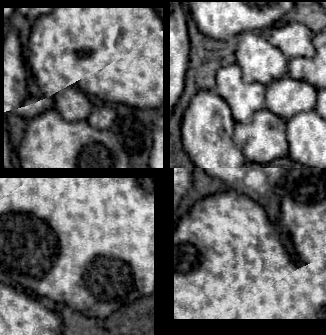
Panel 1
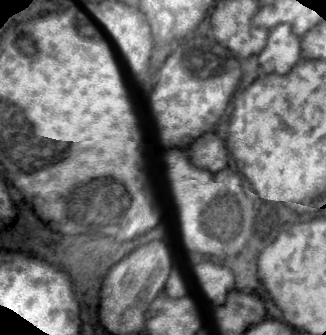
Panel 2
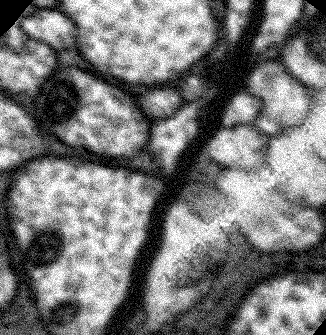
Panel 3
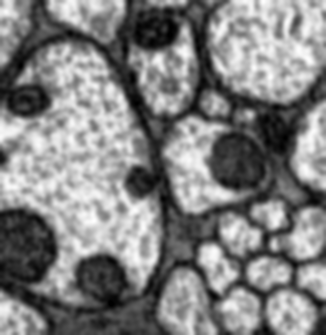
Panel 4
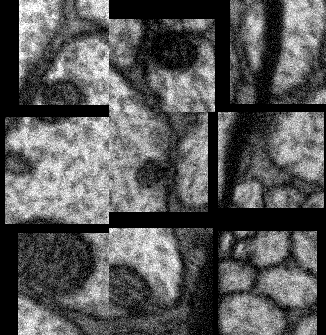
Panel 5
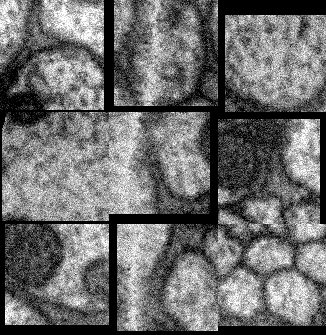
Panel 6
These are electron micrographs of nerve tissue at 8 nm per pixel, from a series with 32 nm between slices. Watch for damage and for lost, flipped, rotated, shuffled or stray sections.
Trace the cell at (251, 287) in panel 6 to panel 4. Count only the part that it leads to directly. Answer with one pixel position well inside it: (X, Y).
(239, 315)

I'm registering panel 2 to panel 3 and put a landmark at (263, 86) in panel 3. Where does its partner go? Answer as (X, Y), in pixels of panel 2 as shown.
(236, 305)

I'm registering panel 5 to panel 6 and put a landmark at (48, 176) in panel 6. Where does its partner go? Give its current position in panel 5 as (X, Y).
(75, 177)

